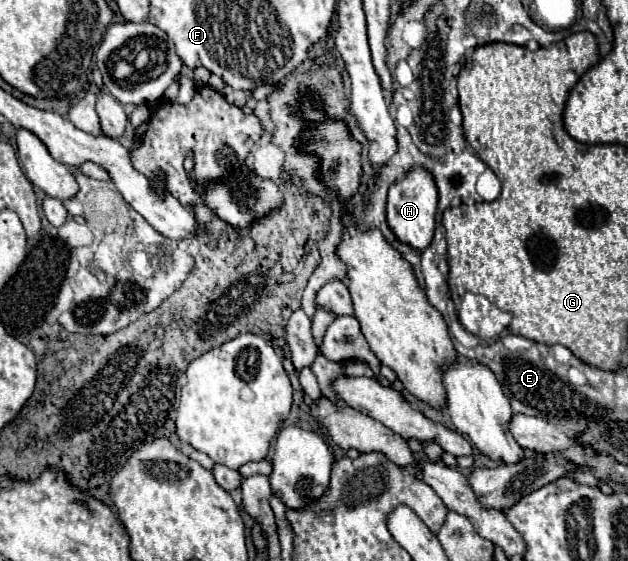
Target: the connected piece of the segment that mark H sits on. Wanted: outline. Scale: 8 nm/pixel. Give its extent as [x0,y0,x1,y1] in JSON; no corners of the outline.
[386,168,438,252]

